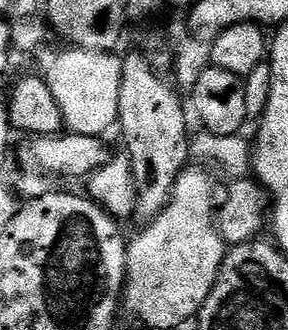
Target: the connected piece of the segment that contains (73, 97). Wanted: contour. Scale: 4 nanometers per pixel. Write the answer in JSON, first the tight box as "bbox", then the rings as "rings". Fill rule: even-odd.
{"bbox":[46,48,124,136],"rings":[[[64,48],[46,73],[46,81],[64,117],[65,127],[82,136],[104,136],[118,122],[118,92],[122,88],[124,63],[115,53]]]}

